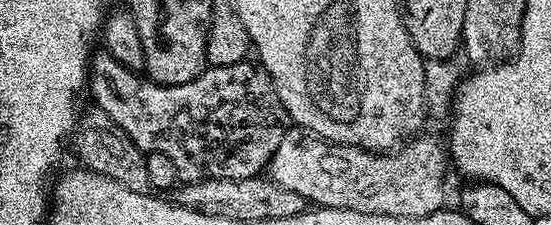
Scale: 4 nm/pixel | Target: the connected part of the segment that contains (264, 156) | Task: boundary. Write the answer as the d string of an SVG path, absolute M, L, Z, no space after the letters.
M99 53L89 63L89 94L91 90L94 105L121 127L138 150L169 156L169 160L177 164L177 172L184 183L210 178L254 178L268 169L277 144L281 144L289 128L289 119L262 66L251 60L213 66L197 76L197 80L189 80L189 84L159 86L142 73L125 68L111 54Z

